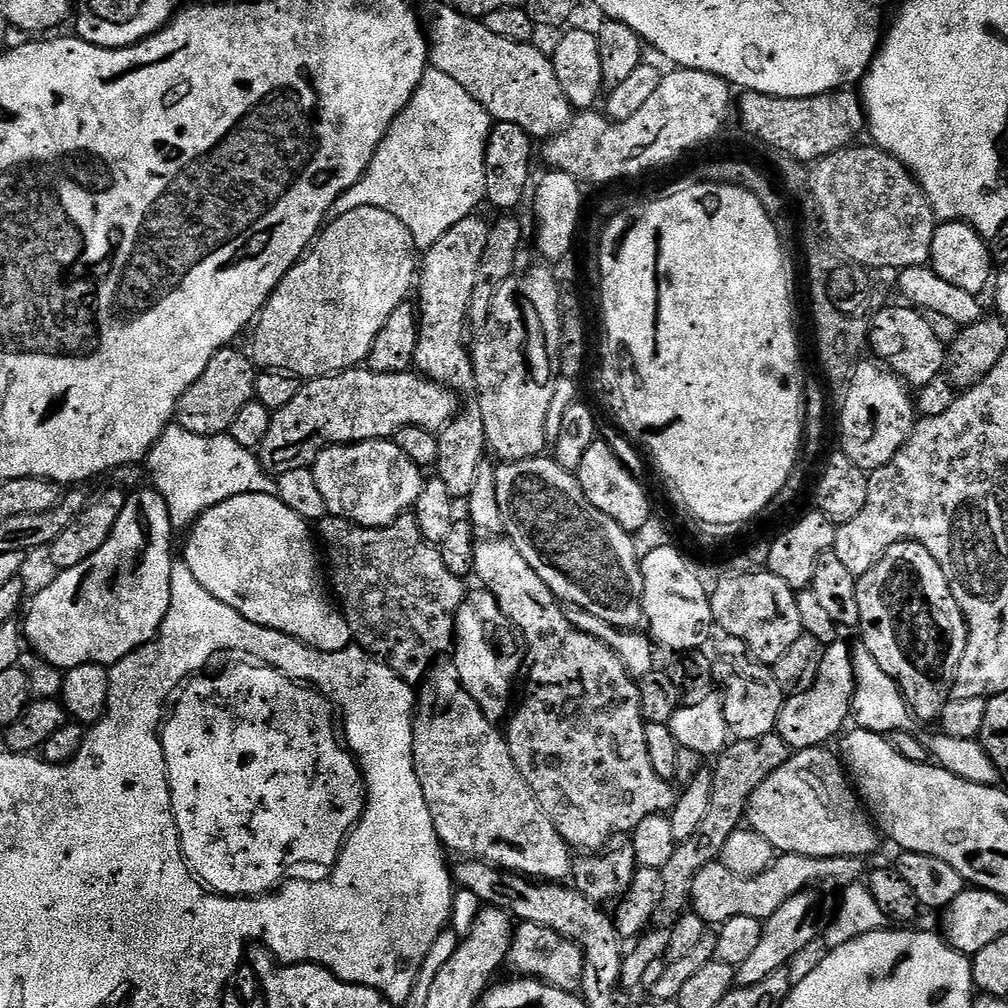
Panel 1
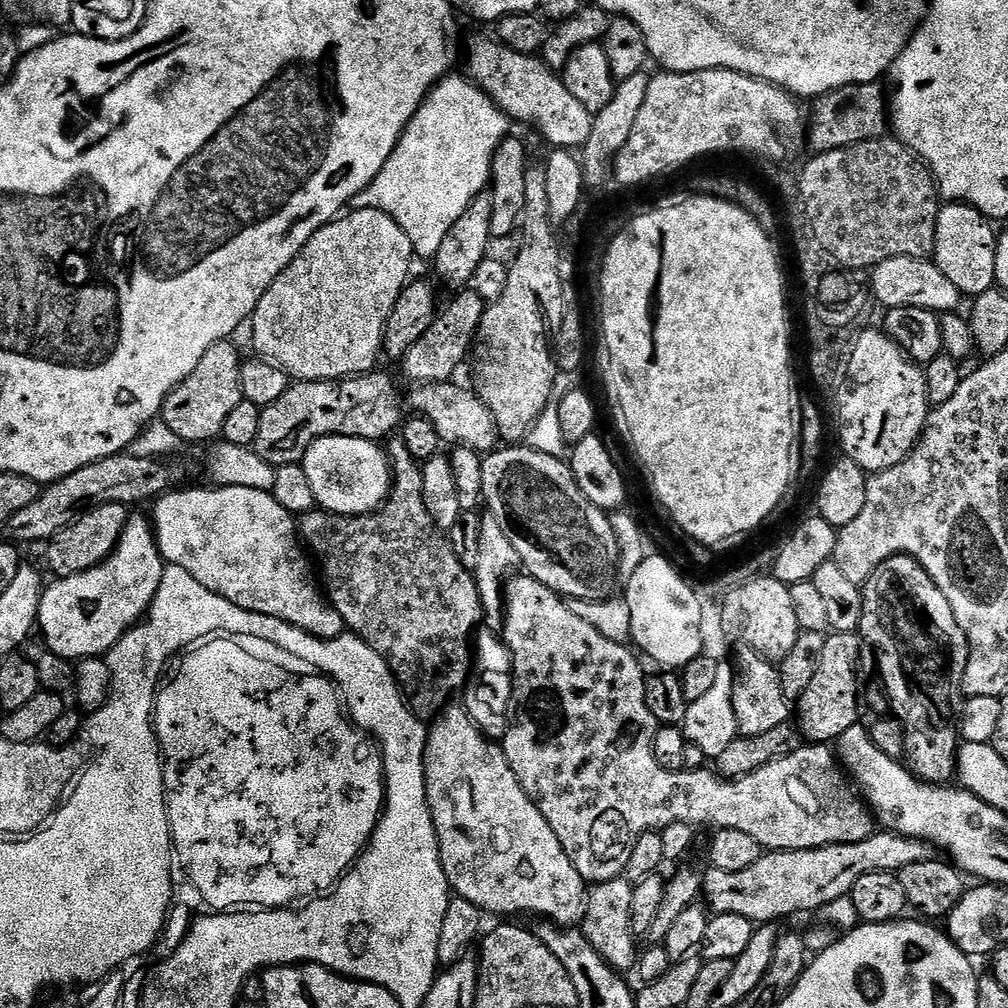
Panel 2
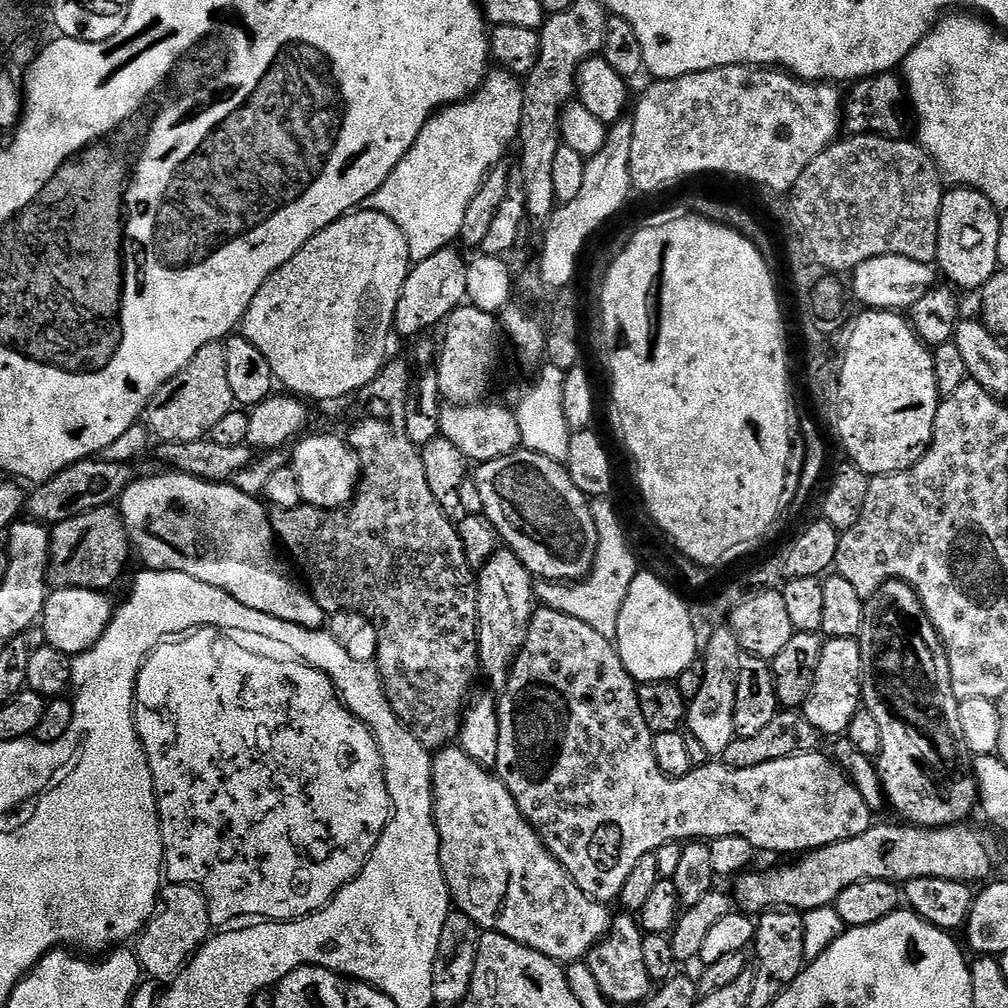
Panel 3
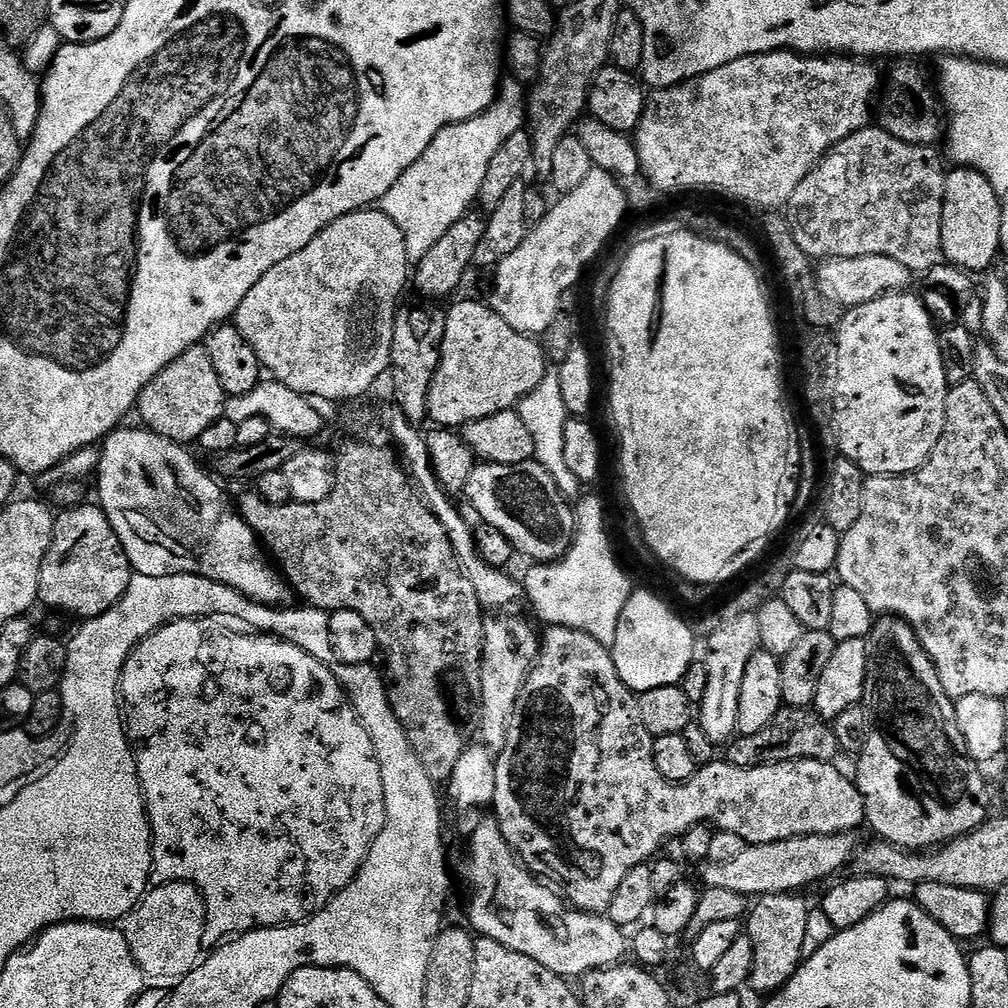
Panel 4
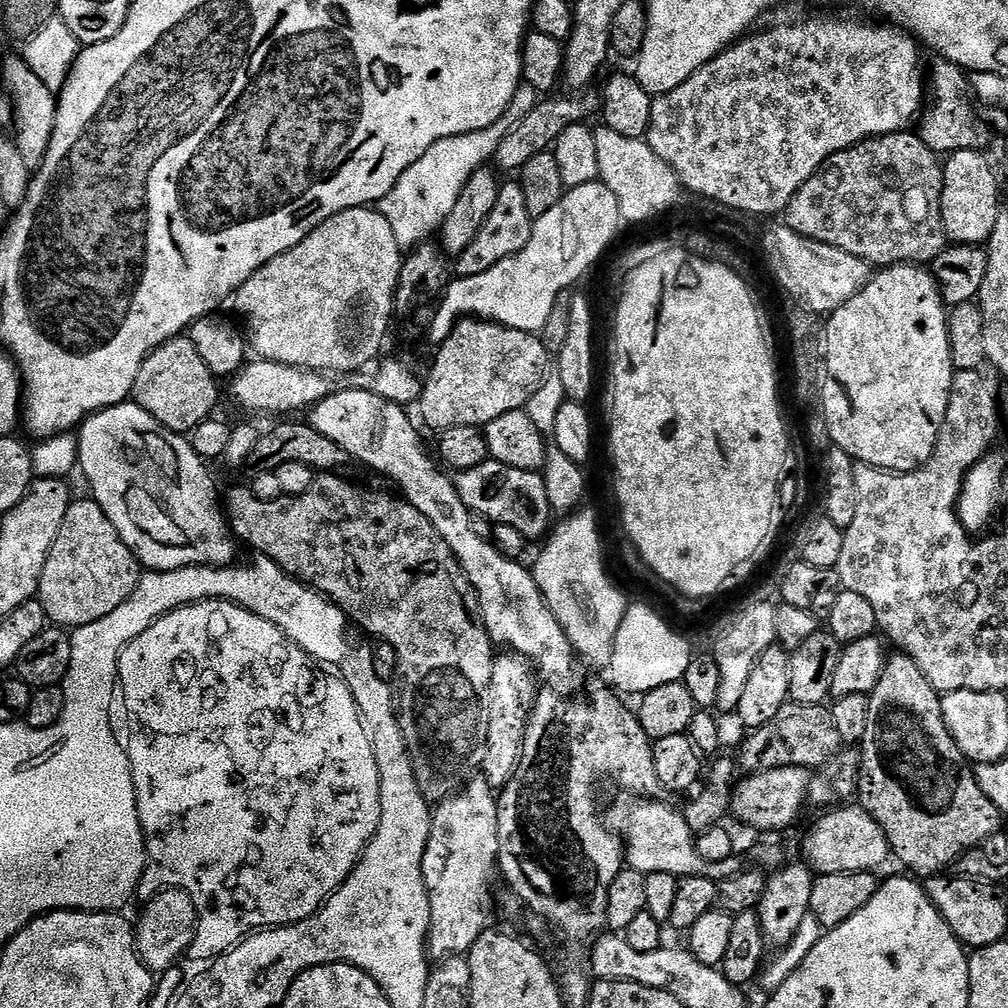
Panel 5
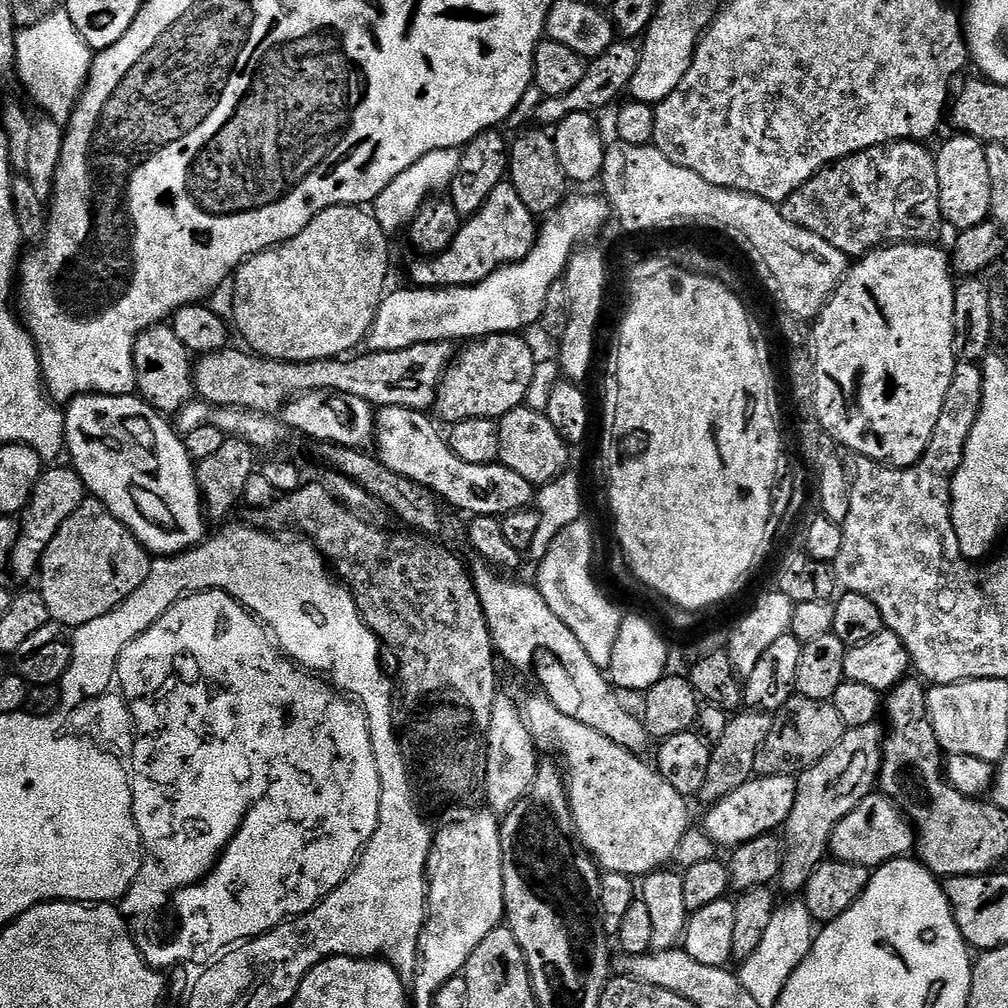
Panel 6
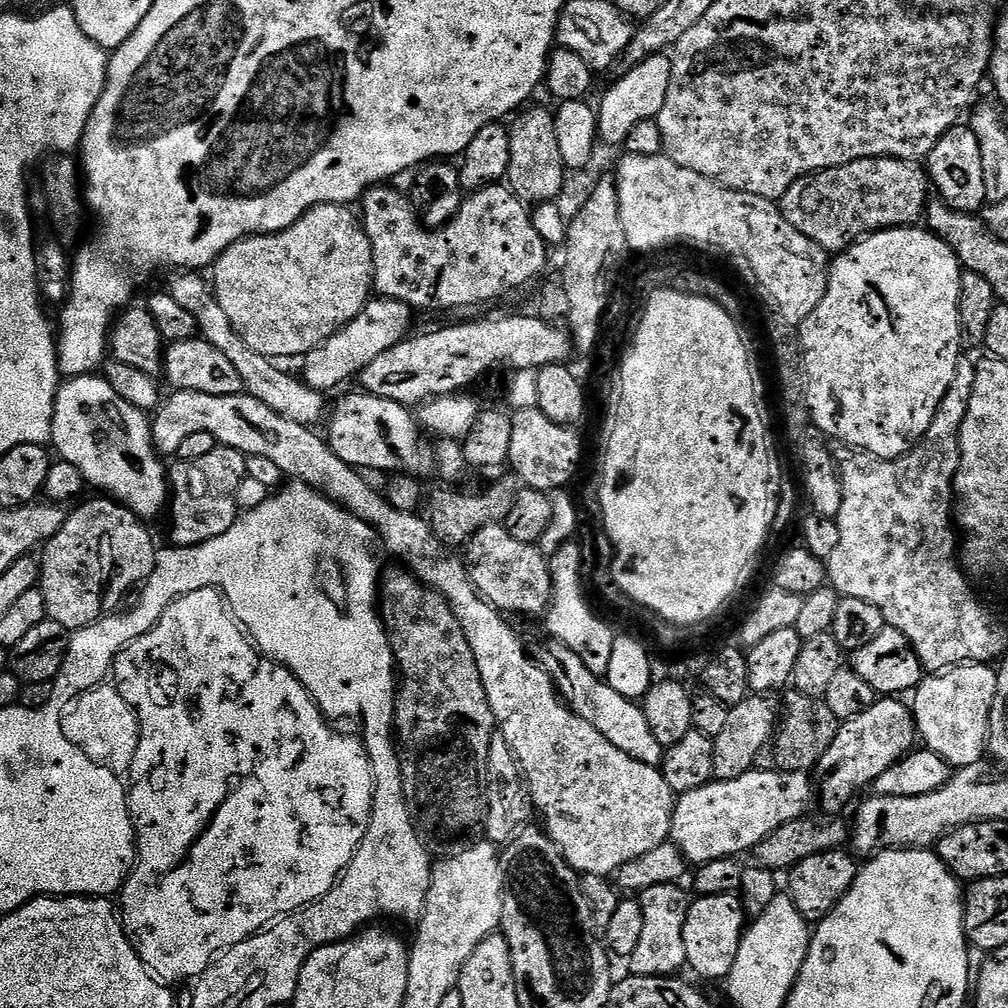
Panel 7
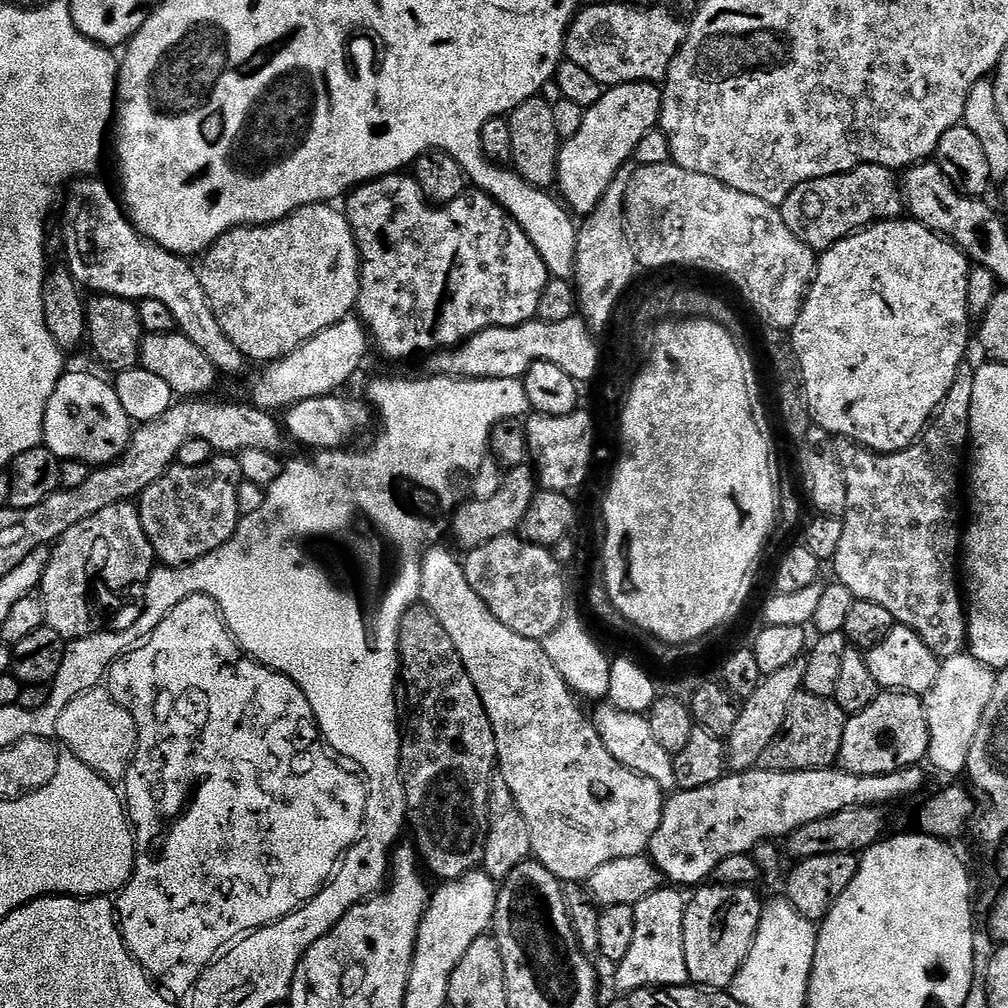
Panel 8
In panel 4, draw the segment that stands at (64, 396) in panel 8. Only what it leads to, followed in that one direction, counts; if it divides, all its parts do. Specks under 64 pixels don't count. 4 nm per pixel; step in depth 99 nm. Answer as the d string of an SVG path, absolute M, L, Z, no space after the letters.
M121 426L110 433L99 449L98 504L110 518L110 524L114 526L128 560L132 563L133 573L142 576L173 576L181 572L205 576L238 590L259 604L291 605L294 600L293 589L282 579L277 565L262 547L259 536L245 522L233 501L231 504L224 497L223 490L215 484L217 481L200 469L199 462L188 453L189 449L143 426L128 427Z

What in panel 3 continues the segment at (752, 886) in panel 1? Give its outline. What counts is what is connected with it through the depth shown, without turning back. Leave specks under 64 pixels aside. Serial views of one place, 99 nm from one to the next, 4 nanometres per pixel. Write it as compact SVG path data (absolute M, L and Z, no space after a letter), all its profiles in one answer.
M907 822L895 823L873 823L866 834L801 855L797 864L788 864L773 872L749 870L735 877L733 884L736 885L730 888L735 907L745 914L763 914L769 910L795 910L803 914L835 905L838 894L842 894L846 886L863 880L888 880L903 886L914 878L984 882L993 875L996 840L991 831L971 828L968 822L949 824L946 828L918 828Z

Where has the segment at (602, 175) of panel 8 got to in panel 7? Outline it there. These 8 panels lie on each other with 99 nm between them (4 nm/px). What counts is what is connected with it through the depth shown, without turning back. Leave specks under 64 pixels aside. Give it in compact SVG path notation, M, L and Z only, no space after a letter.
M657 54L646 58L638 66L627 69L623 74L624 77L601 98L598 103L598 119L600 121L599 139L604 140L608 144L623 145L624 139L628 136L630 130L634 130L634 126L638 126L638 122L646 122L647 120L655 120L656 115L662 110L662 102L666 102L666 90L670 90L670 70L672 69L672 61L667 55Z

